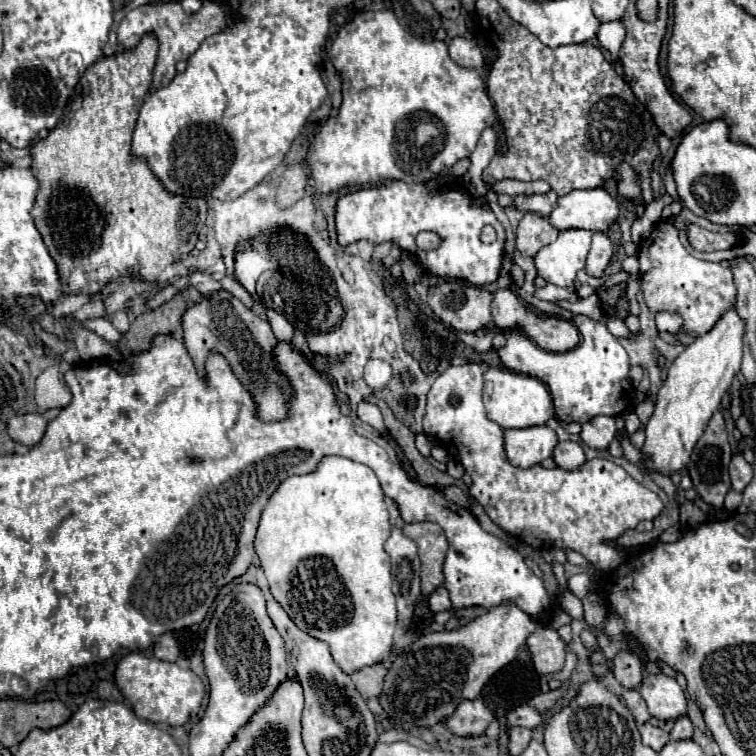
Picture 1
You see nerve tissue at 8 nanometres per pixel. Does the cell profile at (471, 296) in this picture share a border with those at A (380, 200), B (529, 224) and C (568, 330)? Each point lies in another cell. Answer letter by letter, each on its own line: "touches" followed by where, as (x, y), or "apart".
A: touches (473, 285)
B: apart
C: touches (490, 309)

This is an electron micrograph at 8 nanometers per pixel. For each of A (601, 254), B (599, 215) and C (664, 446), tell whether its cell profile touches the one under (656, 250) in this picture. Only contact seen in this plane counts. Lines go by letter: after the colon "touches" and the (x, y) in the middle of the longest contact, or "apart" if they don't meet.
A: apart
B: apart
C: touches (716, 322)

